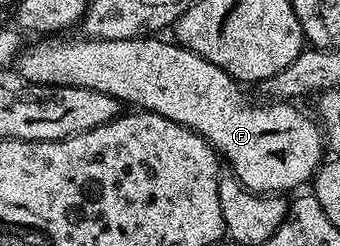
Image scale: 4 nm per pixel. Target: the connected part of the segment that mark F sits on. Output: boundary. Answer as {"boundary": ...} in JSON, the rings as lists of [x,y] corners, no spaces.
{"boundary":[[[46,37],[25,48],[16,60],[16,68],[30,85],[51,87],[83,87],[96,89],[116,97],[119,103],[134,109],[154,111],[182,127],[197,131],[210,142],[223,160],[230,162],[229,170],[242,182],[243,187],[259,193],[287,193],[301,183],[309,184],[323,162],[324,132],[313,114],[304,112],[290,101],[246,103],[246,95],[238,80],[224,69],[212,65],[204,57],[192,53],[177,42],[165,43],[162,37],[143,37],[108,41],[77,37]]]}

